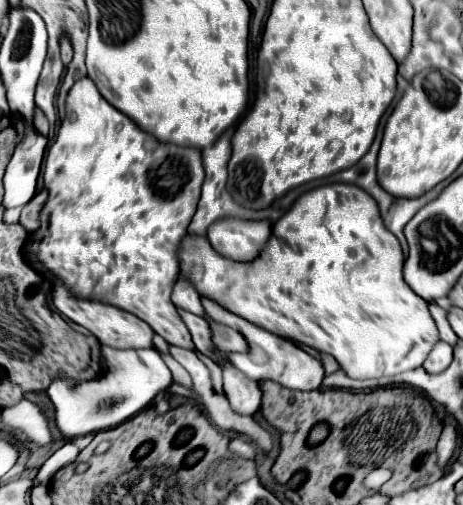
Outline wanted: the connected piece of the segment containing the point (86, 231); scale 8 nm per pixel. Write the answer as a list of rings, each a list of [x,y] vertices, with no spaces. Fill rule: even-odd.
[[[83,77],[69,89],[67,115],[45,159],[43,185],[49,191],[49,199],[41,211],[39,231],[29,235],[29,243],[33,243],[29,249],[33,249],[41,263],[57,277],[61,277],[75,295],[95,297],[111,305],[121,305],[125,311],[133,311],[137,317],[145,319],[167,343],[195,349],[187,325],[177,313],[177,307],[171,303],[171,291],[179,269],[177,247],[181,237],[187,233],[193,211],[197,209],[201,177],[205,177],[205,173],[201,167],[199,149],[163,143],[141,131],[133,121],[129,121],[121,111],[117,111],[101,97],[89,77]],[[167,159],[169,181],[163,181],[159,171]],[[71,165],[75,165],[77,171],[65,171],[65,167]]]

